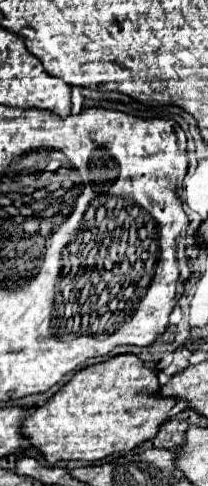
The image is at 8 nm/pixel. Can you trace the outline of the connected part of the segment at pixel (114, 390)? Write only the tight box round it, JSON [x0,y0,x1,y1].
[23,353,177,465]

